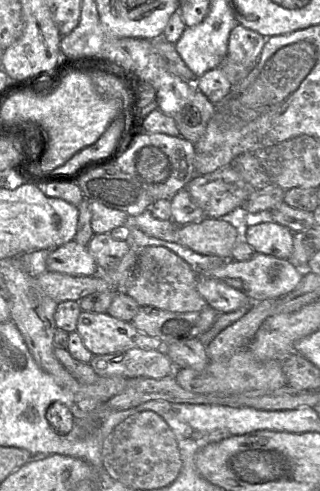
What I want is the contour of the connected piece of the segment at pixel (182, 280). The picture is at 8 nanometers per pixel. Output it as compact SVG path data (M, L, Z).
M161 246L138 249L136 262L124 291L140 306L152 306L171 312L195 312L208 306L197 290L196 270L174 252Z

